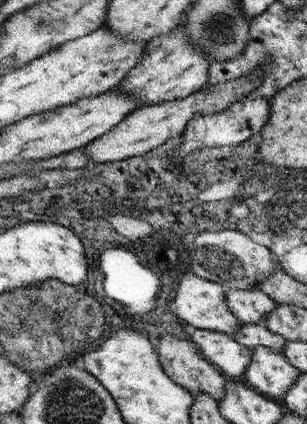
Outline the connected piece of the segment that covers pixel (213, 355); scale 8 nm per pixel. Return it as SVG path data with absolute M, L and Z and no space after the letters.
M197 328L194 330L191 342L198 348L198 353L204 360L217 367L229 379L243 380L243 376L251 361L251 349L234 340L233 336L214 330Z

